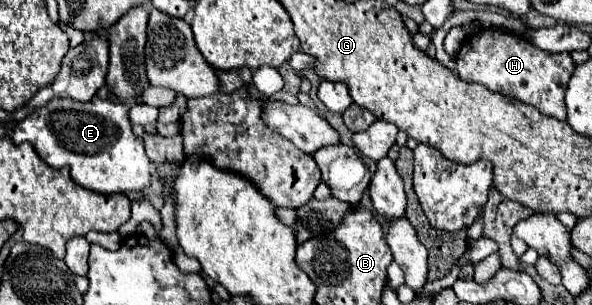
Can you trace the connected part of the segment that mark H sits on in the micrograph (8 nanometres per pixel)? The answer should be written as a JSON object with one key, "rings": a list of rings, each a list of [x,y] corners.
{"rings":[[[481,29],[463,41],[463,47],[455,61],[461,79],[471,83],[481,83],[495,93],[537,107],[543,115],[565,121],[567,109],[563,97],[565,97],[567,81],[575,69],[571,55],[543,51],[539,47],[533,47],[527,39],[513,33],[505,33],[497,29]]]}

